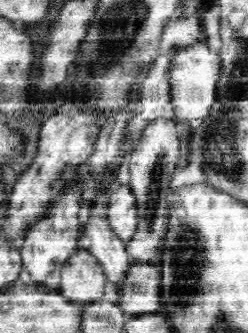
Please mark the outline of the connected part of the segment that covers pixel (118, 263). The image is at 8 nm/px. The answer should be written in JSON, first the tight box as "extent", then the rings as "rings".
{"extent":[86,195,132,296],"rings":[[[102,195],[96,201],[96,207],[92,209],[90,221],[86,225],[86,233],[92,239],[90,251],[96,255],[98,263],[104,267],[108,281],[118,289],[119,296],[132,261],[130,261],[124,241],[116,239],[116,235],[112,235],[112,229],[108,227],[108,223],[104,223],[104,199],[106,199],[106,195]]]}

